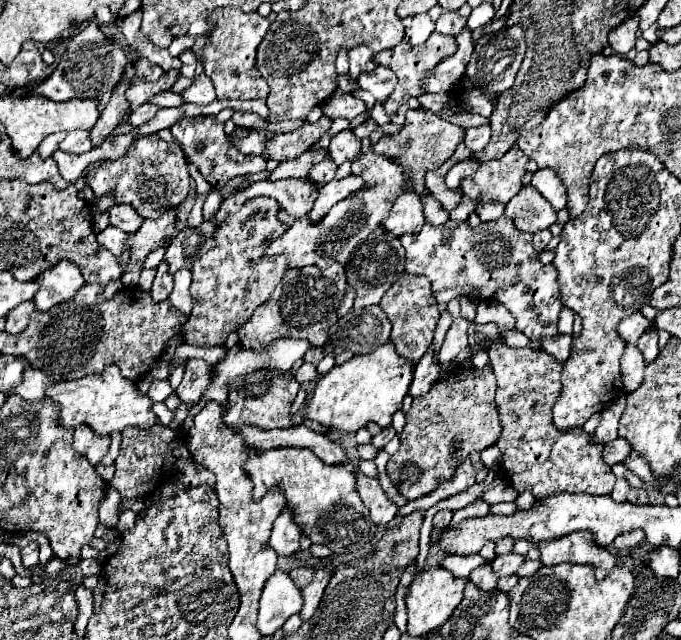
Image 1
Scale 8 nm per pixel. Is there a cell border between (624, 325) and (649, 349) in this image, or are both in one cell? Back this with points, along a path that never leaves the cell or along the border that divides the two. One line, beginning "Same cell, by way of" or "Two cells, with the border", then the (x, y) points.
Two cells, with the border (636, 345), (638, 339), (645, 332), (648, 332), (653, 329)

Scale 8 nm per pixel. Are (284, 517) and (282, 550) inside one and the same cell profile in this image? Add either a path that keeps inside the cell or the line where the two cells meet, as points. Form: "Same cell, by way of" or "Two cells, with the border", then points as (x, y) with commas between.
Same cell, by way of (281, 543)

